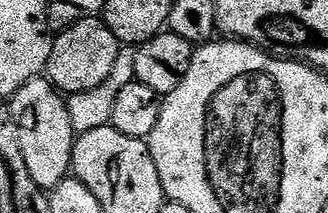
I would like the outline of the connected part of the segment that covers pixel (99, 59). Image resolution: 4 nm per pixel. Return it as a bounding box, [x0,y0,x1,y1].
[47,17,123,96]

